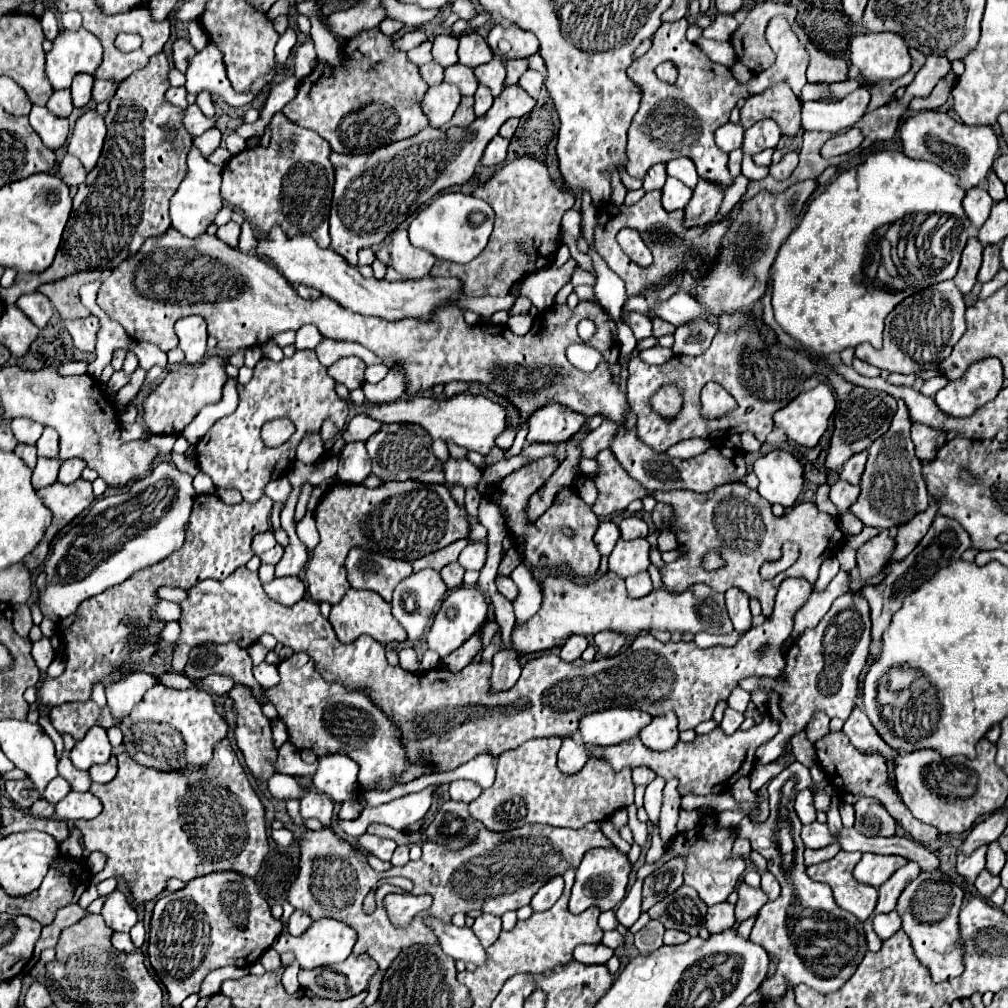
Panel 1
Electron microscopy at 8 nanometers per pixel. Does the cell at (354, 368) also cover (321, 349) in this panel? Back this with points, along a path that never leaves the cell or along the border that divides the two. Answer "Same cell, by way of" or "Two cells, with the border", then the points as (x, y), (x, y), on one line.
Two cells, with the border (327, 369), (336, 360), (339, 360), (341, 357), (346, 356), (357, 356), (358, 358), (361, 358), (367, 365)

